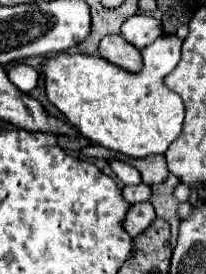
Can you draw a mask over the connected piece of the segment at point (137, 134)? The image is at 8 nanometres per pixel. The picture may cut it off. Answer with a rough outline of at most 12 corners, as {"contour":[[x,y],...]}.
{"contour":[[179,36],[137,74],[67,52],[41,64],[47,100],[93,144],[165,154],[181,96],[163,78]]}

